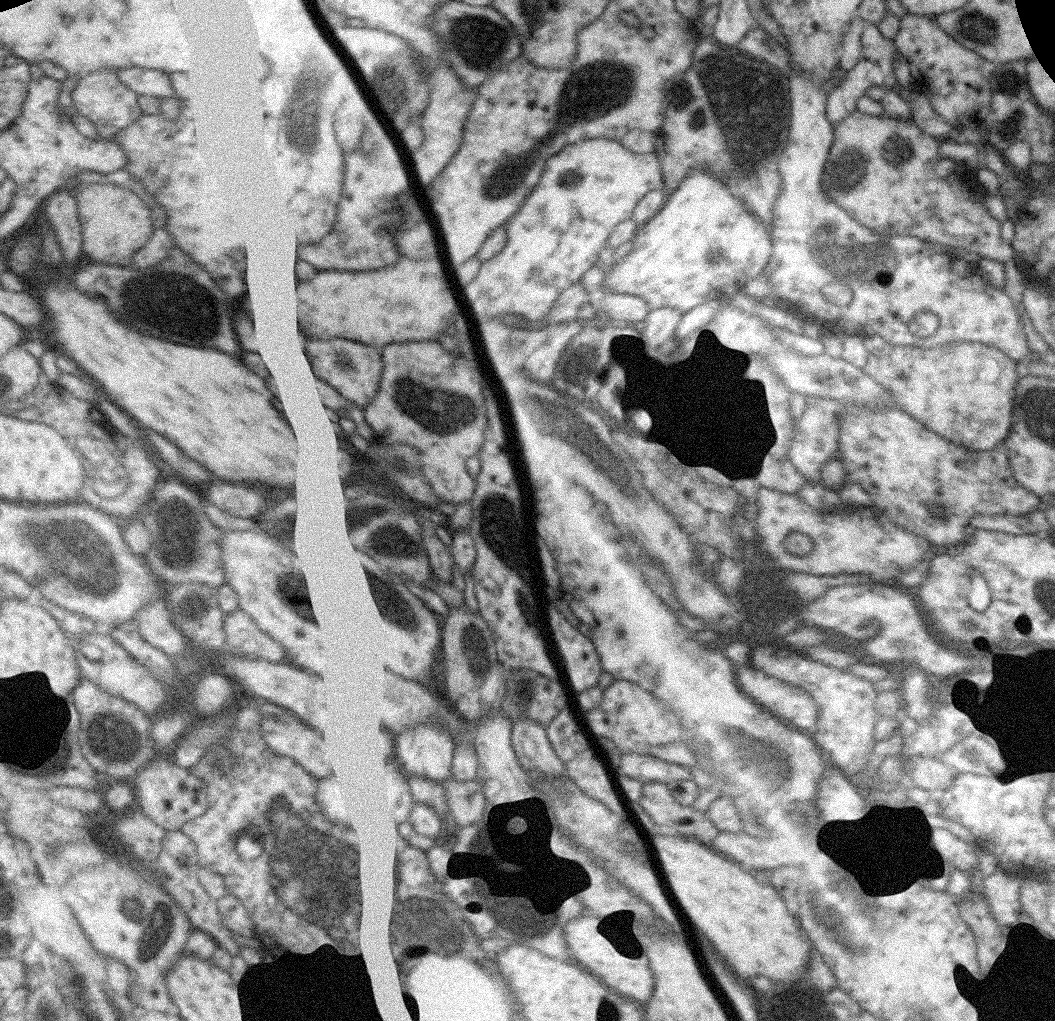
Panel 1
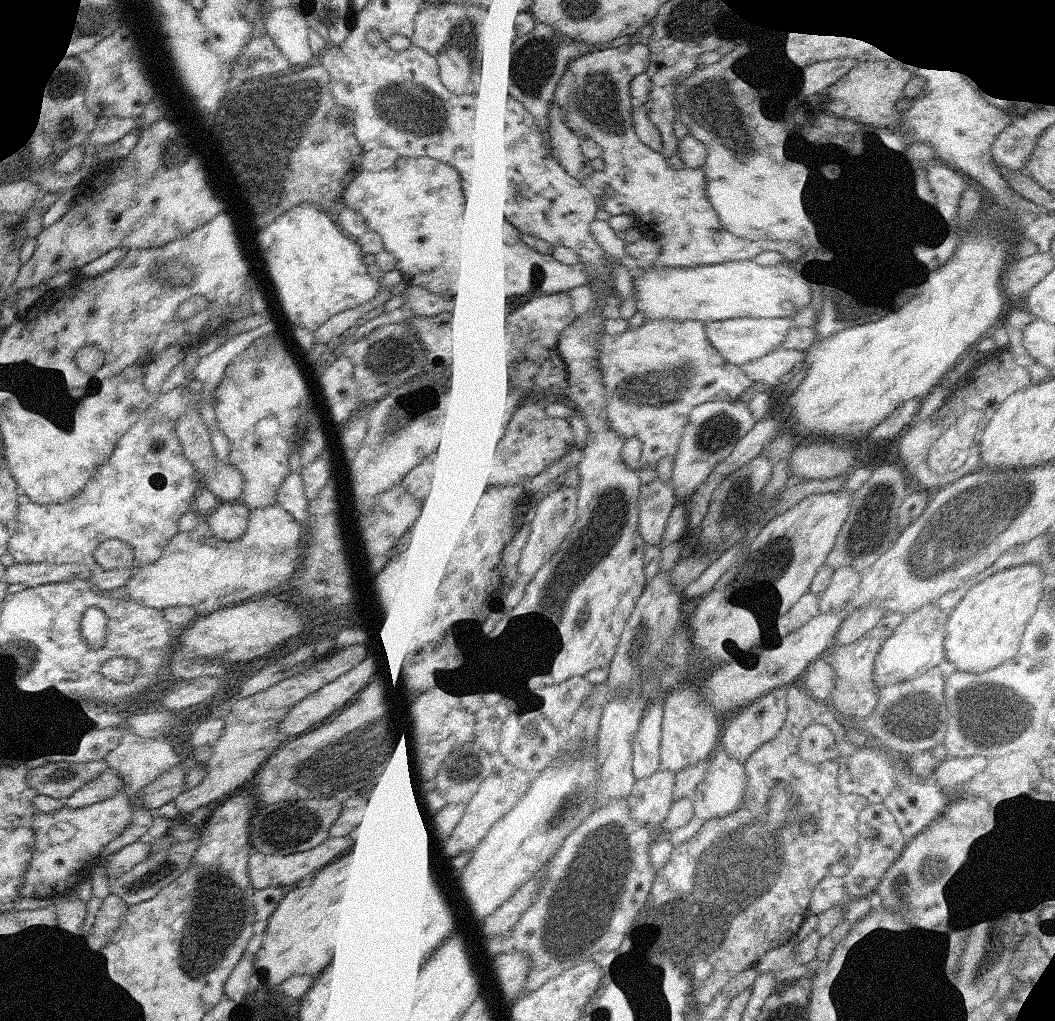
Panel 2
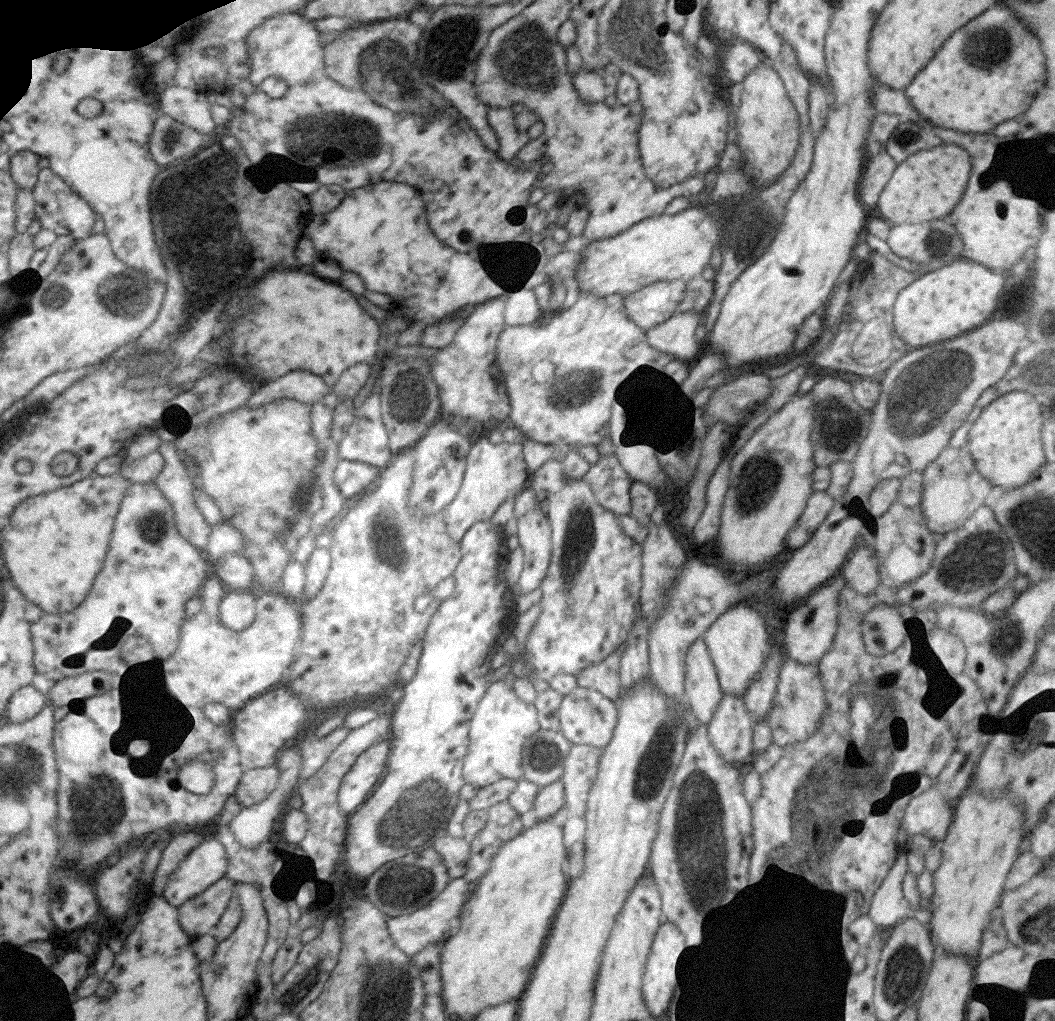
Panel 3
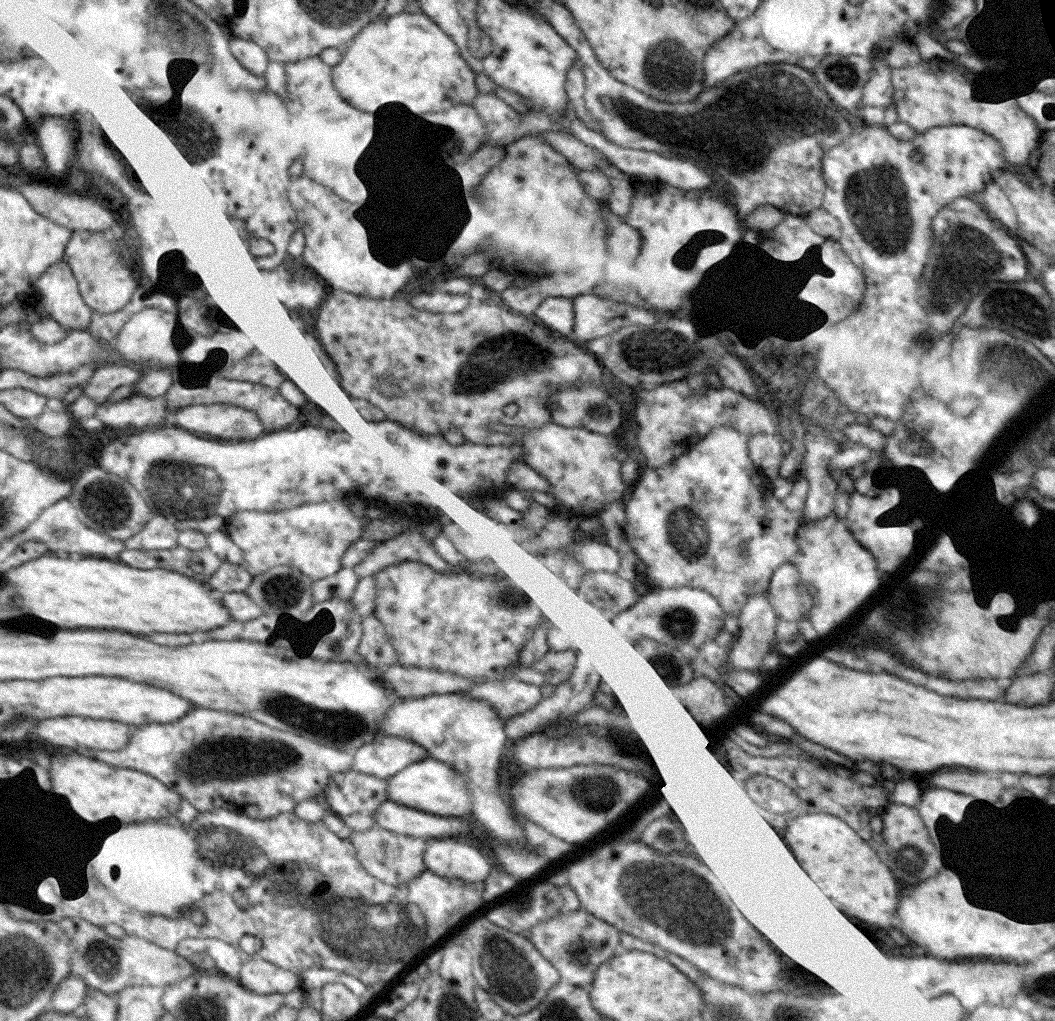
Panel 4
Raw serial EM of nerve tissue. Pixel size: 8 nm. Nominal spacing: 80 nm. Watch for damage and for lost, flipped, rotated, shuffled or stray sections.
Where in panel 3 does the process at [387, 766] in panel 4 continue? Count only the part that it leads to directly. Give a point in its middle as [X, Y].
[703, 694]

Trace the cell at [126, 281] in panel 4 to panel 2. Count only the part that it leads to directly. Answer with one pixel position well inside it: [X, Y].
[85, 747]

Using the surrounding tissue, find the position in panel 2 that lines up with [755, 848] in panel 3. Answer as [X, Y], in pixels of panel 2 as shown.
[645, 899]

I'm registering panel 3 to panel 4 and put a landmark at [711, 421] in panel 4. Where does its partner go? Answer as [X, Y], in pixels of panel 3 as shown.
[481, 355]

